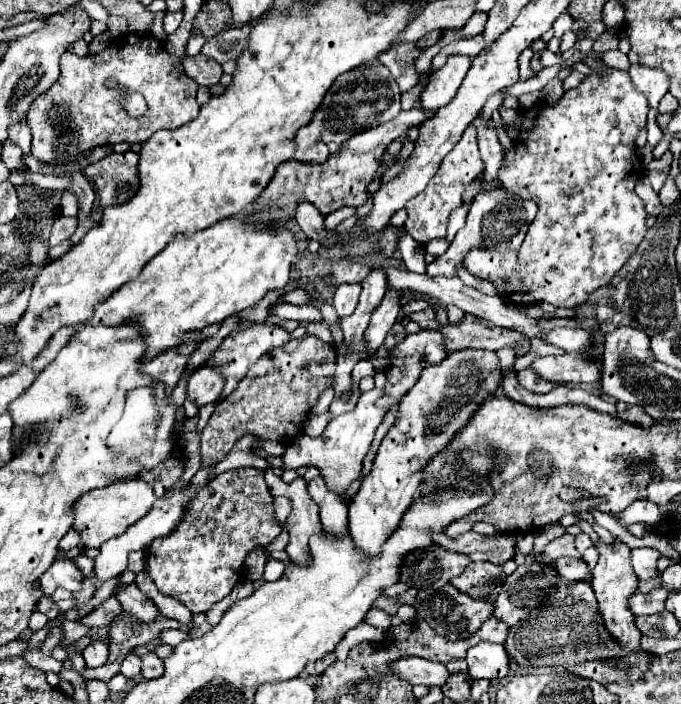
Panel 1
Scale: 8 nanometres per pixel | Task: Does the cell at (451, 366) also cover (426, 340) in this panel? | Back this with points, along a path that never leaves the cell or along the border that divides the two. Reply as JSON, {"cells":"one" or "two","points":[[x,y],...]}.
{"cells":"two","points":[[399,404],[402,397],[418,382],[422,371],[428,367],[439,365],[448,355],[451,355],[451,352]]}

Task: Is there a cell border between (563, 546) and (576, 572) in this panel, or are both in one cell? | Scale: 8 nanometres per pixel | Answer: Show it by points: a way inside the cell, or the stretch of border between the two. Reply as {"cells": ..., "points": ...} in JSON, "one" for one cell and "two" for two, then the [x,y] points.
{"cells":"two","points":[[552,564],[554,561],[556,561],[556,559],[562,557],[582,557]]}

